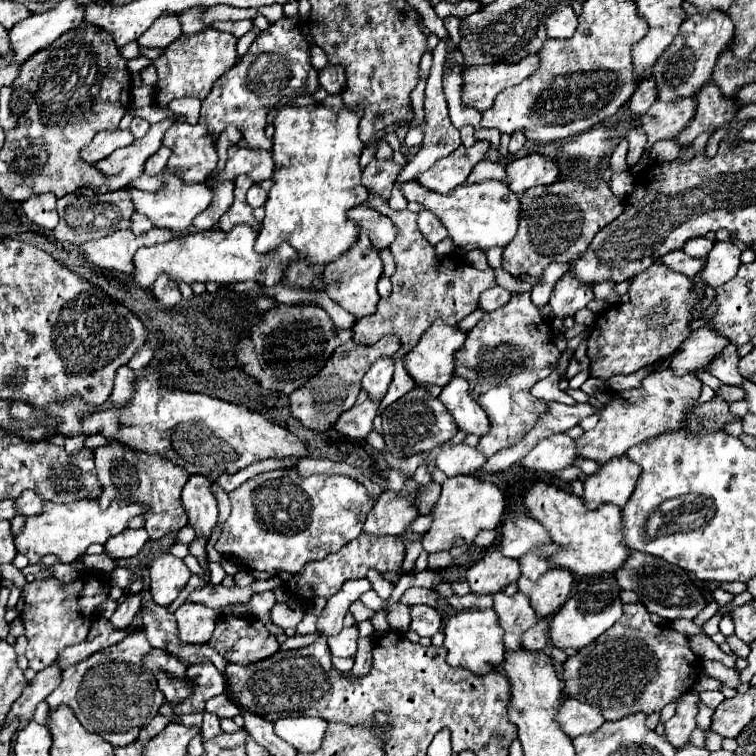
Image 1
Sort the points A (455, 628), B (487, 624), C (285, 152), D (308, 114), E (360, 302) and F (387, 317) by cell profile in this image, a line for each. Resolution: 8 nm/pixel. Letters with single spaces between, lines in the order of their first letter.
A B
C D
E
F

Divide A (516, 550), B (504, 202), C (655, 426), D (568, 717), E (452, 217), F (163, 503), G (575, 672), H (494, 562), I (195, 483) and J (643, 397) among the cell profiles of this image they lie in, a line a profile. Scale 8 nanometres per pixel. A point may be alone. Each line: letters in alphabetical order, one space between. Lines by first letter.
A
B E
C J
D
F
G
H
I

